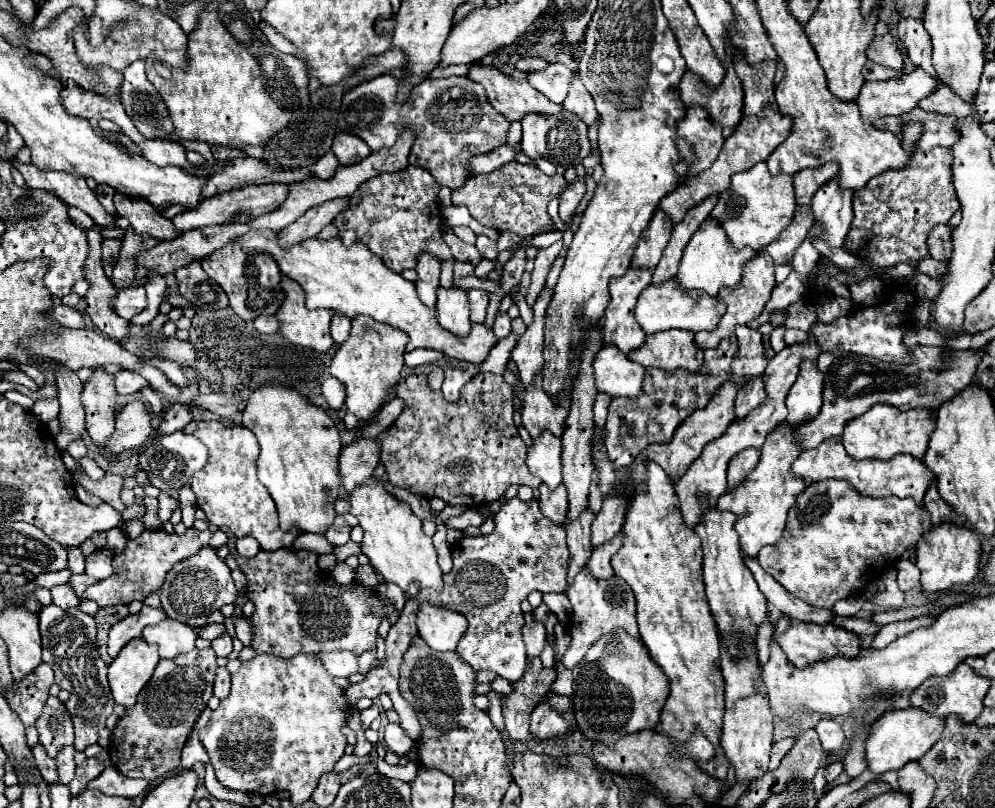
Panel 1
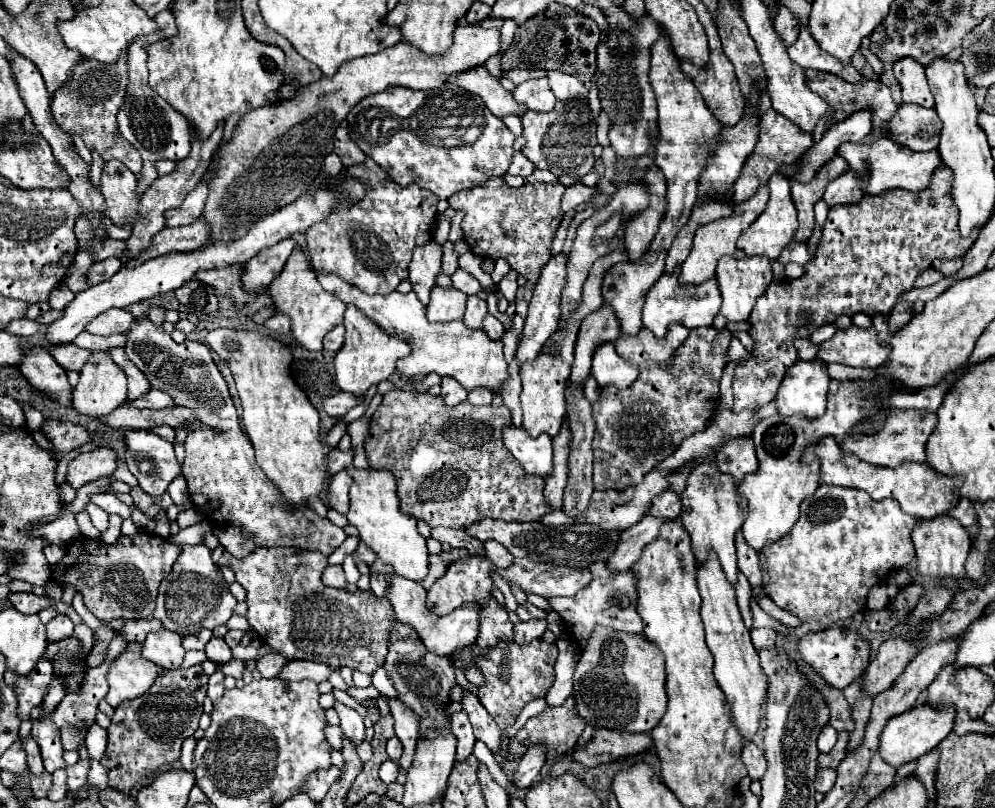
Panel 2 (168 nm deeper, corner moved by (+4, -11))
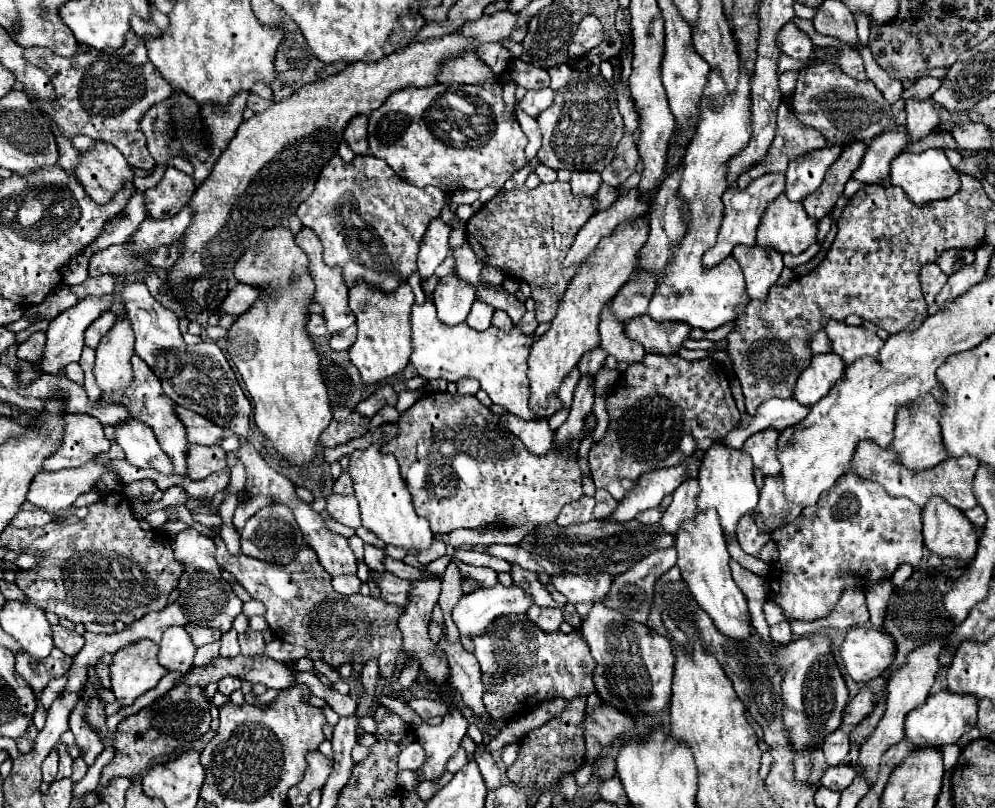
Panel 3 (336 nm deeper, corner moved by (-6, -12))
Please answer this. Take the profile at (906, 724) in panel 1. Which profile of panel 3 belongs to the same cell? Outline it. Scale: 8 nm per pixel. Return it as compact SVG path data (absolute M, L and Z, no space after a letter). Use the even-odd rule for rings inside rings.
M949 690L931 694L927 702L909 712L905 718L905 738L915 748L939 748L945 744L957 744L957 740L975 726L977 722L977 700L975 696L959 696Z

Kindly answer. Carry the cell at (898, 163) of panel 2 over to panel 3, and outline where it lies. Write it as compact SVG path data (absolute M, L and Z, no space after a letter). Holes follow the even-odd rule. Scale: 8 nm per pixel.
M931 148L919 154L903 152L891 162L891 184L901 186L915 204L927 204L931 200L943 200L955 194L959 190L959 174L949 164L945 152L939 148Z

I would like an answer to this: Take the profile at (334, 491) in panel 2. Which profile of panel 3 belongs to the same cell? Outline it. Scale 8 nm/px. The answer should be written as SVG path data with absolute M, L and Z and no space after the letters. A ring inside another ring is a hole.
M331 492L327 496L327 512L341 524L349 528L359 528L359 500L355 500L355 494L335 494Z

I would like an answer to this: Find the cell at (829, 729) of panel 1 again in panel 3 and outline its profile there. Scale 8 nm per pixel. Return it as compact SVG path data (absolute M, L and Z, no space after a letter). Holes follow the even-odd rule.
M843 730L833 732L831 736L827 736L825 744L823 744L823 752L825 752L825 760L829 766L837 766L843 762L843 758L849 754L849 738Z

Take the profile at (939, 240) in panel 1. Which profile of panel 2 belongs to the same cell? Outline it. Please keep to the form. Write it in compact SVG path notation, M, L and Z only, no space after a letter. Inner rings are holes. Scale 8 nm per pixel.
M937 259L933 263L933 267L937 267L937 271L941 271L943 275L953 275L961 269L963 259Z

